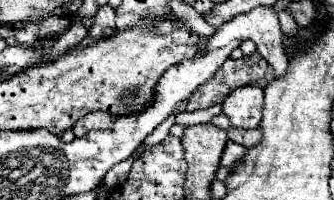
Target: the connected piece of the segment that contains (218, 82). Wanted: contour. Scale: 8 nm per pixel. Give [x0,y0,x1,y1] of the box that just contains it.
[187,52,269,112]

